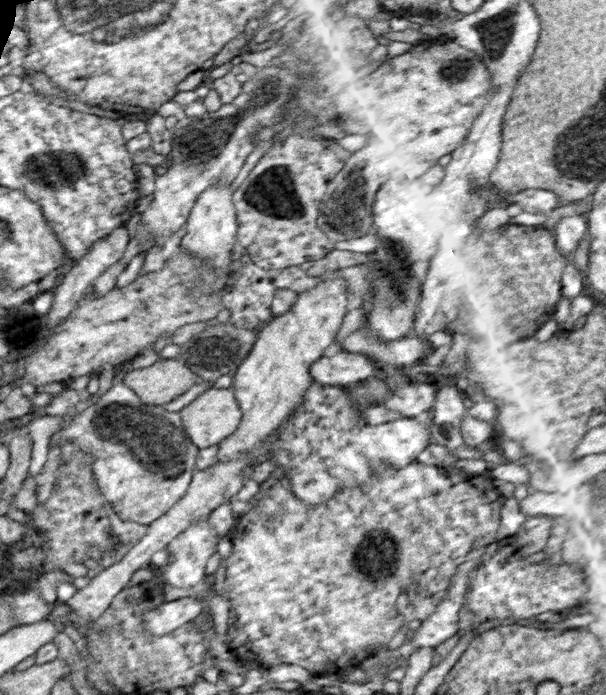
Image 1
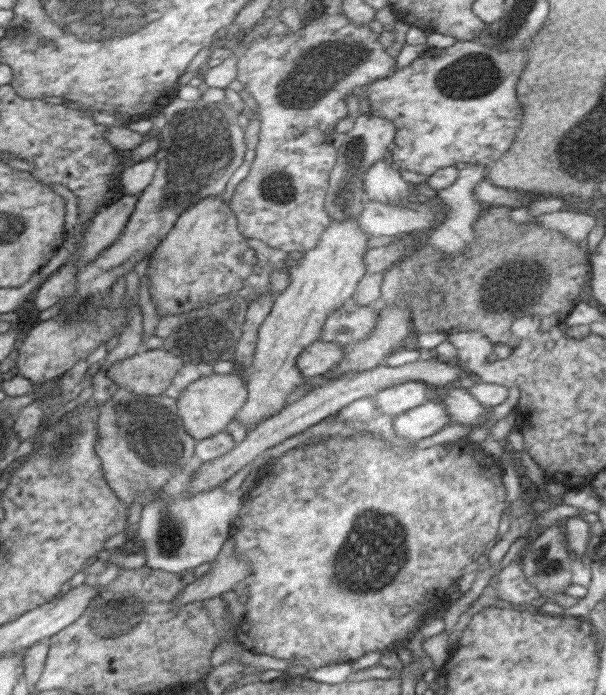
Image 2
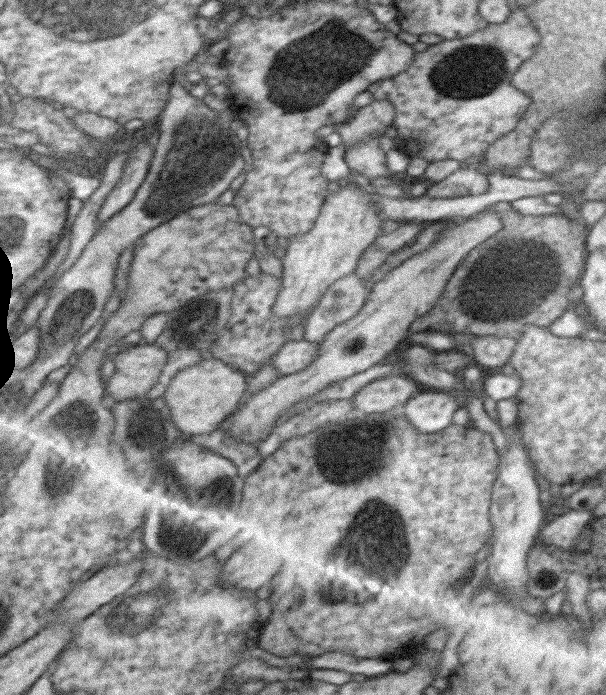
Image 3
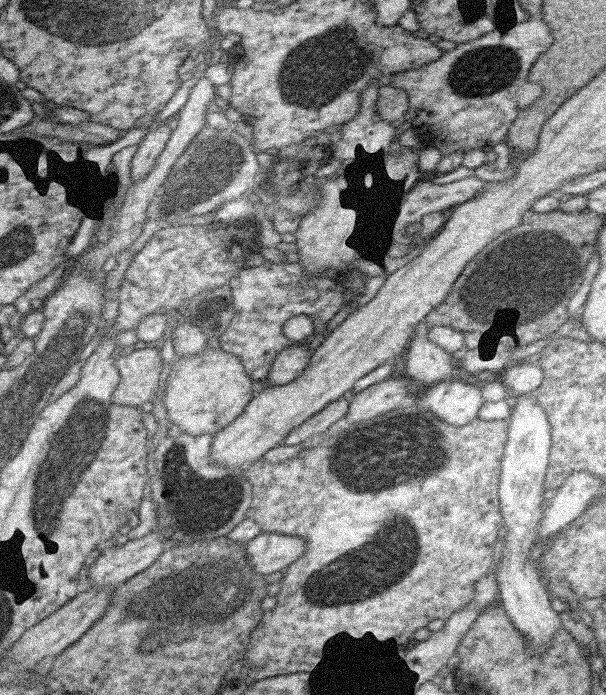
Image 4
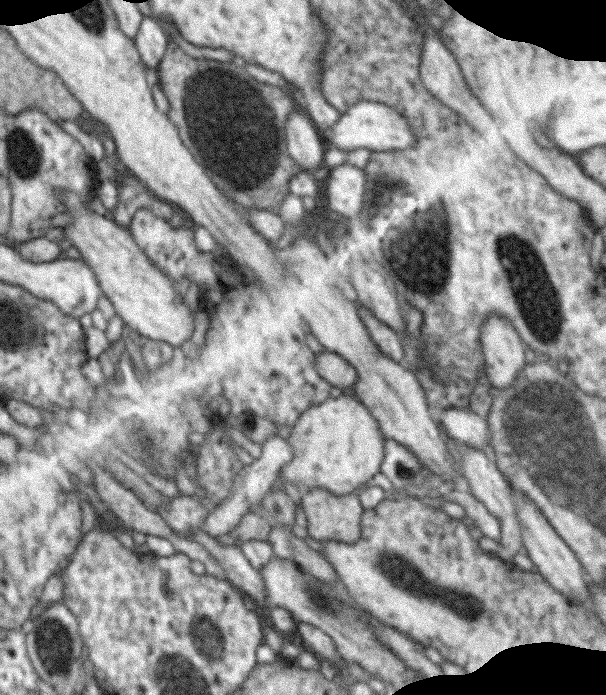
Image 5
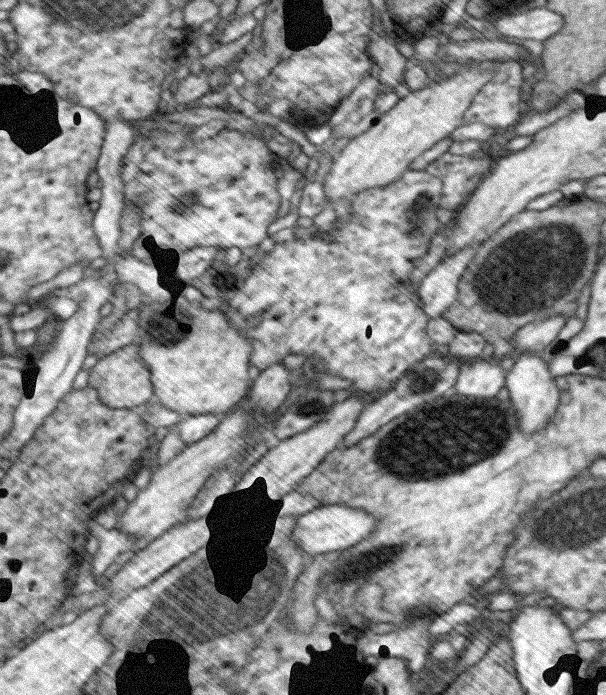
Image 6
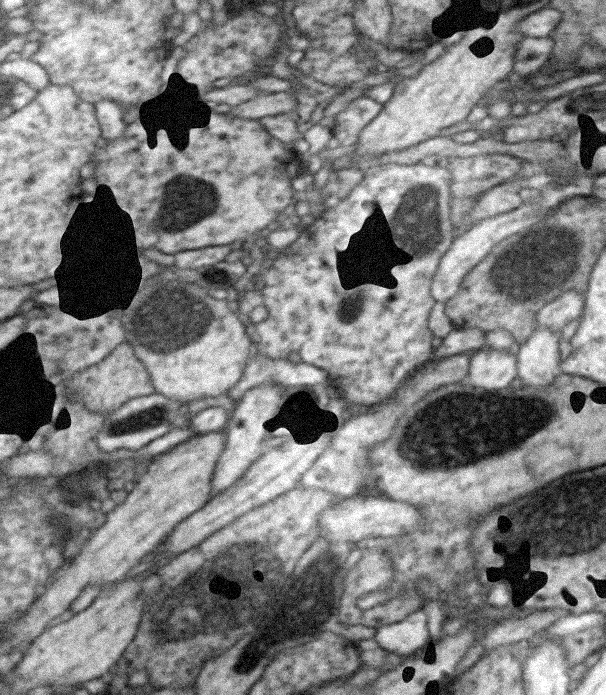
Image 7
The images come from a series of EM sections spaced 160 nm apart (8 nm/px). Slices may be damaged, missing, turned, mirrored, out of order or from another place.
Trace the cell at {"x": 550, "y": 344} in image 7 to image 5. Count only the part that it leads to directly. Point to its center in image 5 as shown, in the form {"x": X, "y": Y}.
{"x": 373, "y": 125}

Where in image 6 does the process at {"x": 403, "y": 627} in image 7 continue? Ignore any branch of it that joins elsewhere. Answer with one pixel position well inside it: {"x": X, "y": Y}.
{"x": 412, "y": 643}

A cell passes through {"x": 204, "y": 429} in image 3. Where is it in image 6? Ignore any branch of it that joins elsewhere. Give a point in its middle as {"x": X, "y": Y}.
{"x": 199, "y": 365}

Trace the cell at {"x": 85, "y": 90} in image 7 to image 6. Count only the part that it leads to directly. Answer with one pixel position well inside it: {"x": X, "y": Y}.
{"x": 105, "y": 22}

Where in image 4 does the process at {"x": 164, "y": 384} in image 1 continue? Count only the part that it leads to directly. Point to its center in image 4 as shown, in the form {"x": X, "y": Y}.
{"x": 140, "y": 372}

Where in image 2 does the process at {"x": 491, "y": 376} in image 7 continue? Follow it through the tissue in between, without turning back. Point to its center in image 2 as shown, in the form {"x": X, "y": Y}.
{"x": 430, "y": 417}

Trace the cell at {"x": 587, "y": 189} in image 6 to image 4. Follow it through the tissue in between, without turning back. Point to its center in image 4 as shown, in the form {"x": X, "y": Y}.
{"x": 605, "y": 200}

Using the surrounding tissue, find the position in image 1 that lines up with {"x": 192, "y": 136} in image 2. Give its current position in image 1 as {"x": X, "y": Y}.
{"x": 196, "y": 144}

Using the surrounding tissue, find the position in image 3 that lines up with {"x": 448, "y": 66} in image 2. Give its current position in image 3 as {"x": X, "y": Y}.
{"x": 441, "y": 63}

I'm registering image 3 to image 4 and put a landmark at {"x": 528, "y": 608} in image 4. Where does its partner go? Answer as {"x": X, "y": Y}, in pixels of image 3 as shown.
{"x": 520, "y": 607}

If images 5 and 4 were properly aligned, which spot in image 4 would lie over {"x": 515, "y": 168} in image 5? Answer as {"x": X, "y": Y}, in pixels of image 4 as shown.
{"x": 484, "y": 548}

